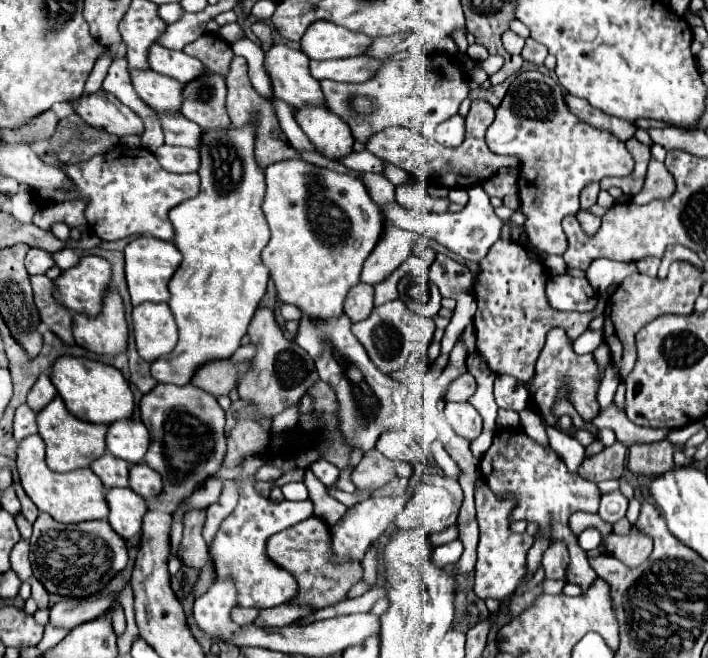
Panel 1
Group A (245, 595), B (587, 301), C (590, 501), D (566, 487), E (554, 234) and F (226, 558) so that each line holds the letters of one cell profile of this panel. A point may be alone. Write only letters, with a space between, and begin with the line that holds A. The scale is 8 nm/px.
A F
B
C D
E

